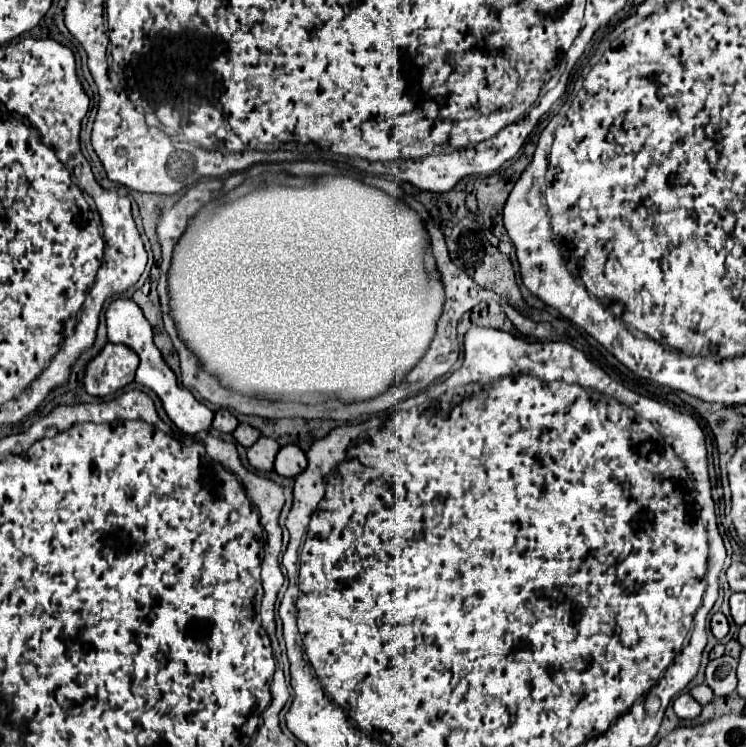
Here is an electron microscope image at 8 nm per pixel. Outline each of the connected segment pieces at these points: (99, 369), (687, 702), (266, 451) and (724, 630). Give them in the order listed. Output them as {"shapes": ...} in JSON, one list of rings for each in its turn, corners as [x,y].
{"shapes":[[[[107,344],[101,354],[89,364],[83,386],[91,396],[109,396],[133,382],[139,358],[121,344]]],[[[681,694],[681,696],[675,700],[673,708],[675,708],[675,714],[677,714],[679,718],[683,718],[683,720],[693,720],[693,718],[697,718],[697,716],[701,714],[701,706],[699,706],[697,700],[693,700],[693,696],[689,696],[689,694]]],[[[261,436],[261,438],[247,450],[249,464],[251,464],[255,470],[259,470],[259,472],[271,472],[279,448],[281,448],[281,446],[279,446],[275,440]]],[[[715,612],[713,614],[713,618],[711,618],[711,632],[713,632],[713,636],[717,640],[721,640],[721,638],[725,638],[729,634],[729,620],[727,620],[727,616],[723,612]]]]}

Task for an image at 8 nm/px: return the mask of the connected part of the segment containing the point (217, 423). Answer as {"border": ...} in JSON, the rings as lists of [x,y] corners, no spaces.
{"border":[[[221,408],[221,410],[217,410],[217,412],[215,412],[213,428],[217,428],[219,432],[227,432],[227,434],[231,434],[231,432],[235,432],[235,428],[237,428],[237,426],[239,426],[239,422],[237,422],[237,418],[235,418],[229,410]]]}

